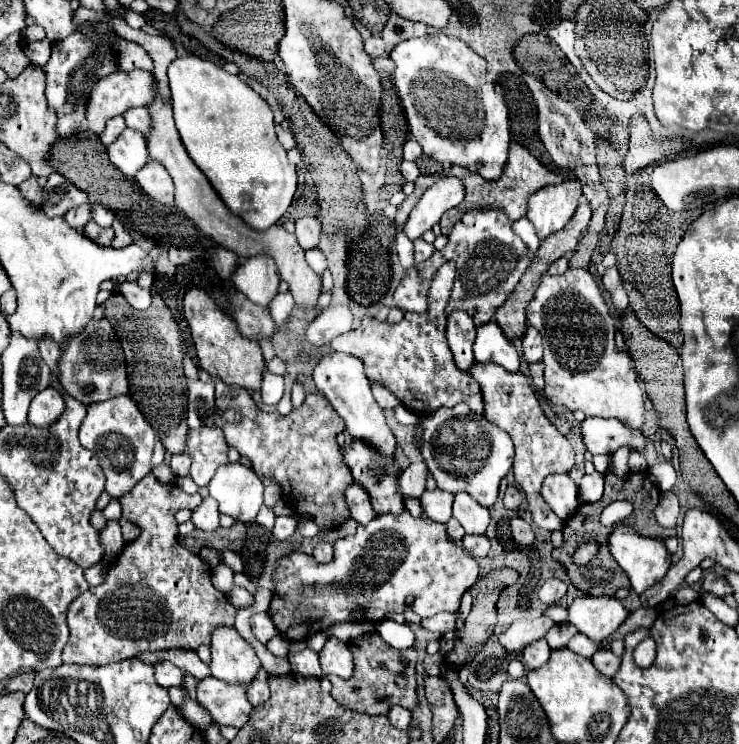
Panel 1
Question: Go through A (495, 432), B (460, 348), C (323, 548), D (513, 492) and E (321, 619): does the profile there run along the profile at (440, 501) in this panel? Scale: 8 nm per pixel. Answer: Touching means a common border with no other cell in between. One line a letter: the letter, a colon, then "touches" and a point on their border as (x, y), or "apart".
A: touches (445, 490)
B: apart
C: apart
D: apart
E: touches (434, 520)

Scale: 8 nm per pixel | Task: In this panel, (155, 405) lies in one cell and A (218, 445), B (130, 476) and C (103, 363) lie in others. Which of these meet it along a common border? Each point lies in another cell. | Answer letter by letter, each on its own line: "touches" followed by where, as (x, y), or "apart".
A: touches (186, 439)
B: touches (138, 407)
C: touches (122, 351)

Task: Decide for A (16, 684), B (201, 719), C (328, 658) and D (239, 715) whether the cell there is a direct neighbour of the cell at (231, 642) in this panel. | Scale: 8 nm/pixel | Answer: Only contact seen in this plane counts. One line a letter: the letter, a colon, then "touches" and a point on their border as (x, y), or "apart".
A: apart
B: apart
C: apart
D: touches (227, 681)

